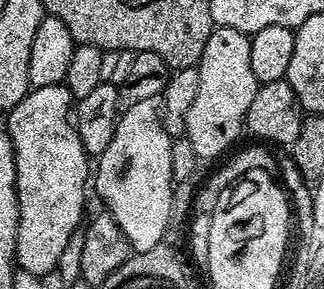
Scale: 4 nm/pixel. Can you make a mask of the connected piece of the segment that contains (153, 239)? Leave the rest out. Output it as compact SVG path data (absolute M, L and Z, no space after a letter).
M148 99L147 101L139 101L139 105L131 105L130 107L124 108L120 112L117 120L117 128L115 129L115 137L111 137L111 145L107 145L107 149L95 163L95 183L97 179L97 195L105 202L104 210L107 214L112 217L119 225L119 229L123 229L123 237L127 237L130 248L134 252L146 251L147 249L155 249L156 247L162 246L165 230L169 224L169 218L171 217L171 205L173 204L173 188L175 182L172 177L171 169L171 147L173 139L170 135L165 132L165 120L162 112L159 110L158 104L154 100Z

